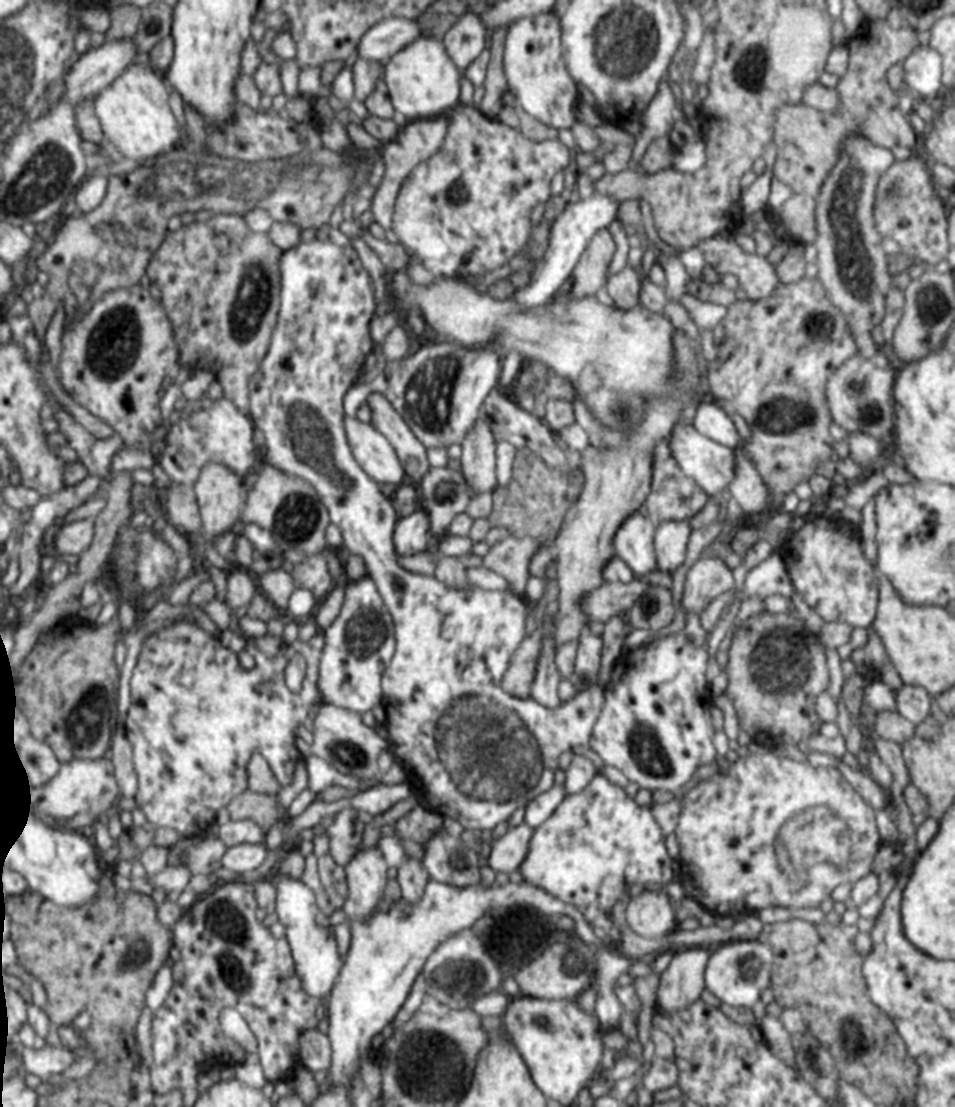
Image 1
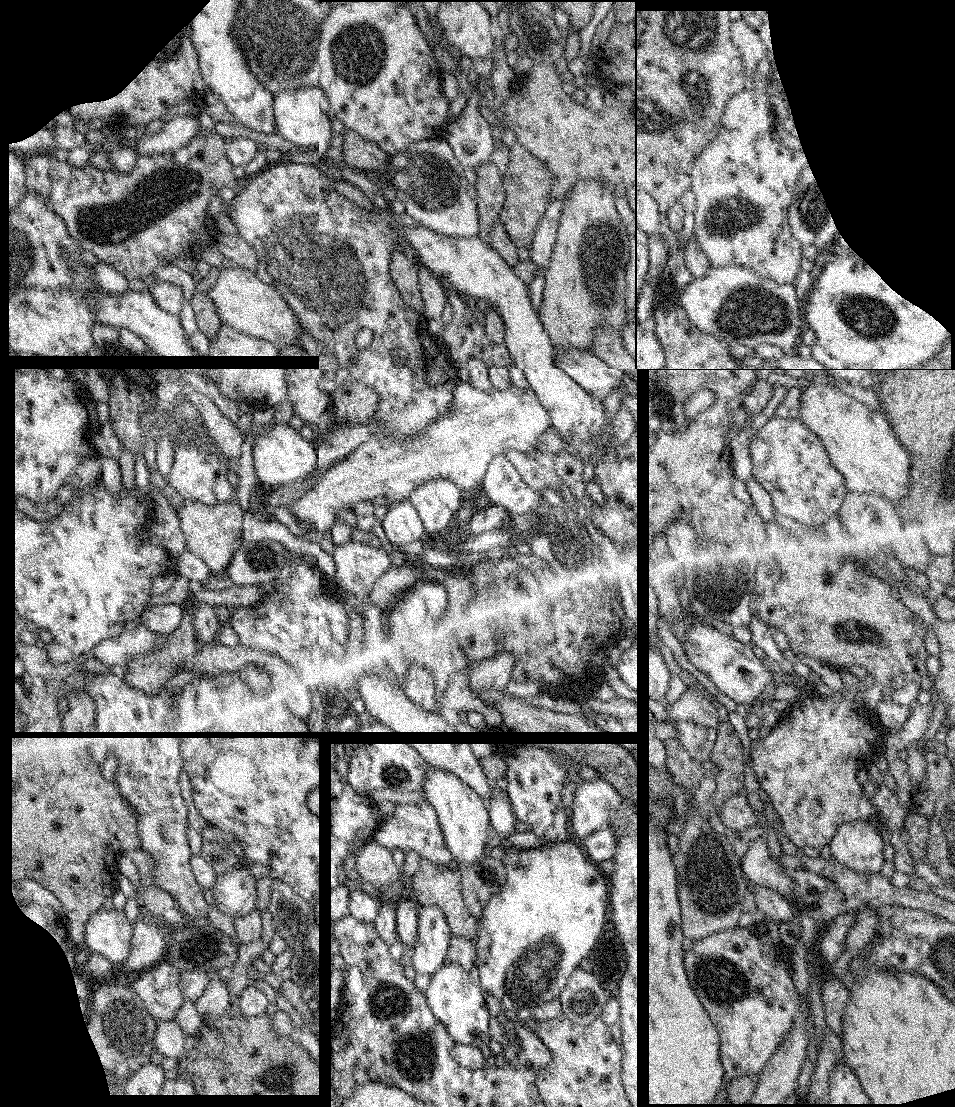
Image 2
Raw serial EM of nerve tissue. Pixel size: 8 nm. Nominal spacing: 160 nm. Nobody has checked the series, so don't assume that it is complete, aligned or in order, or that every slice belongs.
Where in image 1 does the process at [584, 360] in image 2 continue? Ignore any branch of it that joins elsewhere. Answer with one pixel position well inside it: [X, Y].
[712, 466]

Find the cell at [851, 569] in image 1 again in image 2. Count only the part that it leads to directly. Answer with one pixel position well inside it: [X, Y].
[787, 459]

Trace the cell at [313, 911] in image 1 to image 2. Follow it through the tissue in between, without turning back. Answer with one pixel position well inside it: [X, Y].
[455, 1000]

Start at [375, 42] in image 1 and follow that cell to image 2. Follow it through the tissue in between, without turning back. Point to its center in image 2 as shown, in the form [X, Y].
[180, 131]

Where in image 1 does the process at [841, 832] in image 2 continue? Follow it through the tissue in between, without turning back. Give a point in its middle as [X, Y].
[738, 972]

